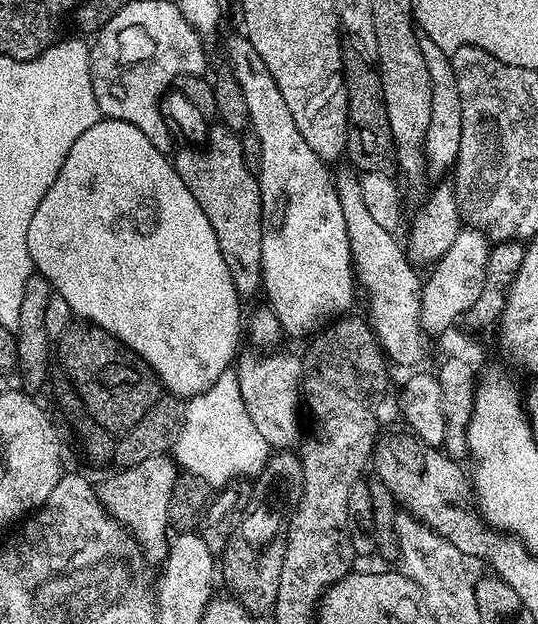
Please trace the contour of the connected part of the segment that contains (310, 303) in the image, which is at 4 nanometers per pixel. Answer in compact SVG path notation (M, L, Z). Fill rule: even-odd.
M246 34L231 35L227 39L226 66L237 77L241 93L249 104L249 127L261 137L261 165L257 172L261 189L261 265L263 266L262 294L267 294L266 302L277 317L284 336L306 340L323 330L332 321L346 316L352 310L351 302L357 292L355 268L351 261L349 233L345 229L345 213L341 213L341 201L337 201L337 189L328 164L324 163L301 137L273 73L257 49L247 40Z

